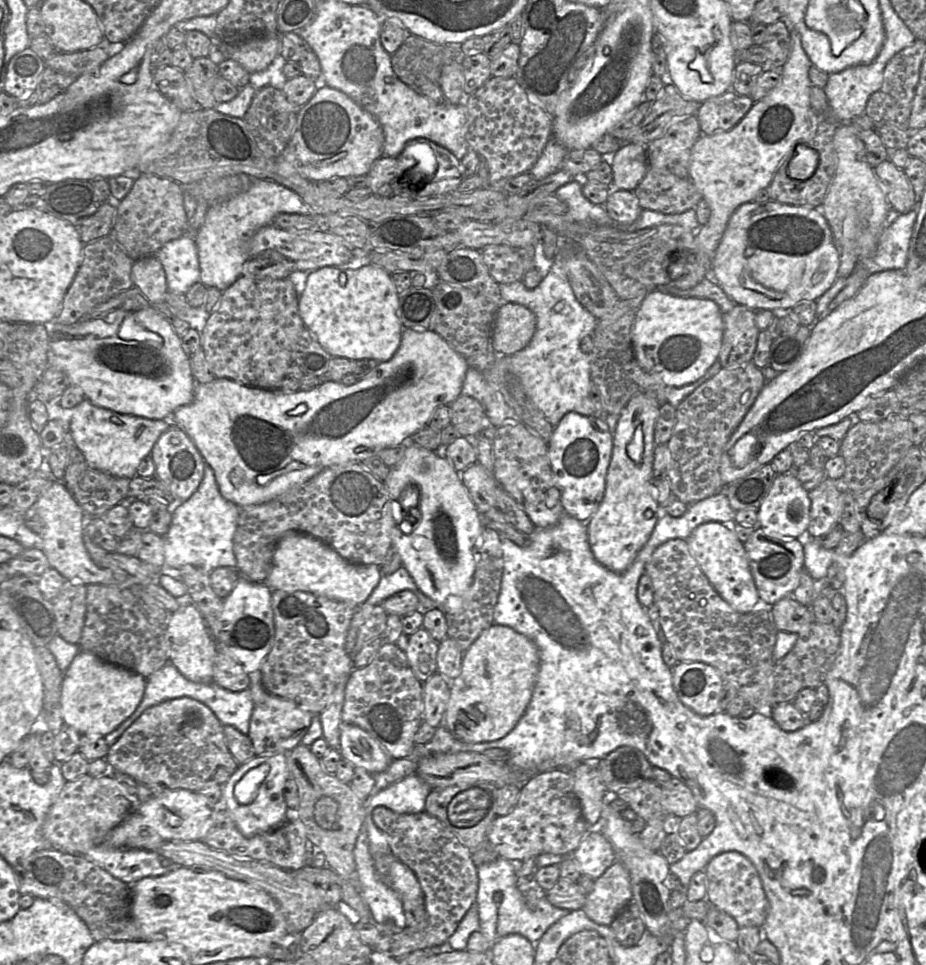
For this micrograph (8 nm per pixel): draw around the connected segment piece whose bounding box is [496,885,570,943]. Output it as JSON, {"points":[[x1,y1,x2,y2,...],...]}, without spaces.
{"points":[[515,885,513,895,503,895,499,903,497,937,520,934,536,943,551,925,569,912,552,905,546,895,538,899,535,909,530,909,525,896]]}

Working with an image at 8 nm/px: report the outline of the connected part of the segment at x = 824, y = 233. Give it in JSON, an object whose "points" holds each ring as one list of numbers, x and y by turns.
{"points":[[769,200,764,203,750,201,740,205,731,215,723,237,717,250,712,257,712,279,722,288,726,295,735,303,746,306,754,311,767,310,792,310,796,305,805,301,816,301,819,299,838,278,840,266,840,254,834,241,831,228,821,211,815,207,803,207,800,205,789,205]]}

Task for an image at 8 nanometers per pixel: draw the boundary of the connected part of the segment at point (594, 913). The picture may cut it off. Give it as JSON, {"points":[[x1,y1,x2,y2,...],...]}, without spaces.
{"points":[[616,860,595,880,582,910,597,924,610,926,617,914,631,901,629,872,621,861]]}

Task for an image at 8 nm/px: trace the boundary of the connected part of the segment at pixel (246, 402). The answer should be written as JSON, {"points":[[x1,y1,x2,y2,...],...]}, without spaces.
{"points":[[404,328,400,346,393,357,390,360,379,362,375,369,353,385,324,379,318,387,310,391,299,390,293,393,284,393,278,390,266,390,243,385,230,379,214,378,209,383,195,383,193,401,177,408,170,416,170,421,189,437,205,463,213,469,219,492,224,499,236,504,240,508,249,505,259,505,299,486,327,467,361,462,371,456,377,456,385,448,408,443,413,434,427,426,433,412,439,406,451,405,461,395,464,377,469,367,466,358,456,352,436,332,425,328]]}

